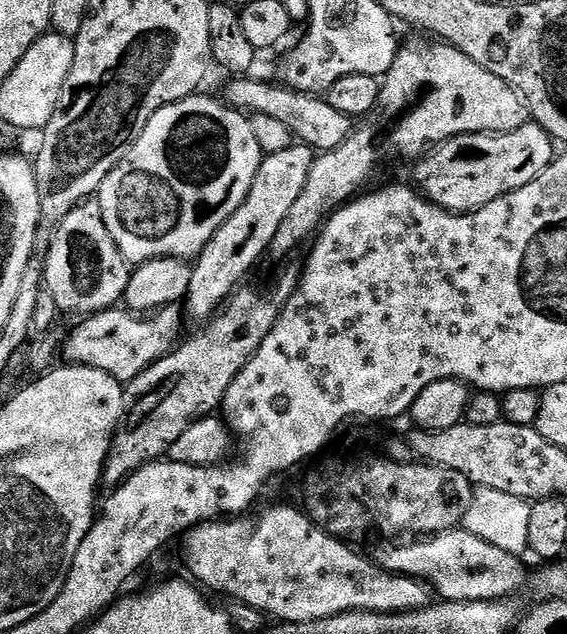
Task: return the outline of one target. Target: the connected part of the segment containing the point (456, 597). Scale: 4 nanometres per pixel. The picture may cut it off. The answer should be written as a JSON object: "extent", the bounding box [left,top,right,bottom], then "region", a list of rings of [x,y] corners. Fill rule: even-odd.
{"extent":[373,528,525,602],"region":[[[462,528],[447,530],[443,534],[433,534],[424,537],[422,540],[407,540],[402,544],[383,544],[383,547],[381,547],[380,550],[376,552],[376,554],[373,554],[373,558],[374,561],[378,563],[378,565],[382,566],[385,570],[391,570],[395,574],[408,574],[411,578],[417,578],[422,580],[424,583],[429,584],[430,589],[434,591],[434,593],[438,595],[440,599],[449,602],[497,602],[500,600],[507,600],[512,596],[515,596],[511,594],[517,593],[518,590],[522,588],[522,586],[525,586],[525,578],[523,582],[523,566],[521,563],[519,563],[522,561],[520,561],[516,555],[510,554],[509,552],[501,552],[501,548],[493,548],[493,546],[488,542],[473,536],[471,533],[469,533],[469,531]]]}

